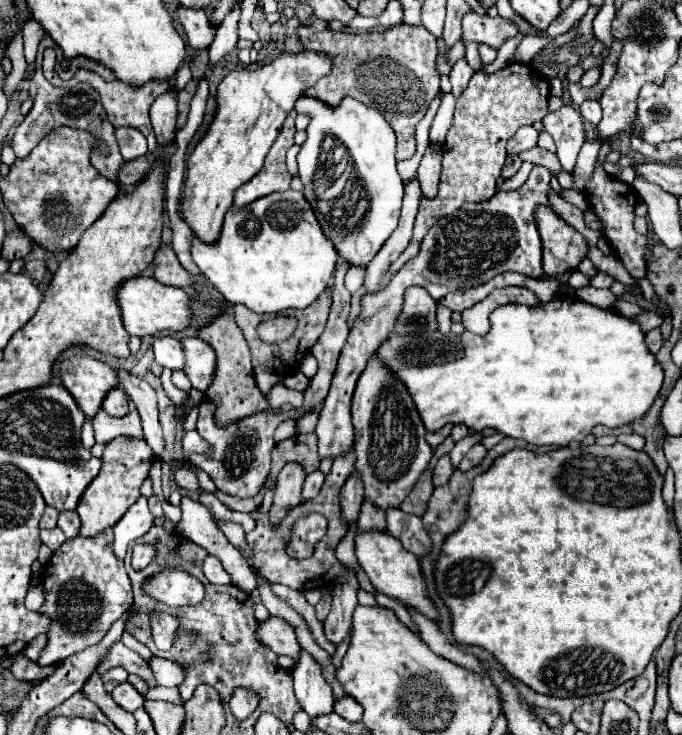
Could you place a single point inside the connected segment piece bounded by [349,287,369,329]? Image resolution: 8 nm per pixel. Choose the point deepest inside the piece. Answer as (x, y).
(358, 295)

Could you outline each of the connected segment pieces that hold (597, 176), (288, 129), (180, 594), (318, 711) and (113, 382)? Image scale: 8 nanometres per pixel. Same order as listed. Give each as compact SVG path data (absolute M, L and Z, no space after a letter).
M595 163L593 175L589 183L585 183L585 195L591 205L591 209L597 213L597 217L603 221L603 235L609 239L615 255L619 261L625 265L625 269L635 277L643 279L647 271L647 261L645 261L645 249L647 249L647 237L639 235L634 229L635 205L637 205L637 193L631 185L617 181L615 177L607 175L599 163Z
M291 111L287 115L283 129L281 129L281 135L273 143L273 147L265 159L263 169L249 183L245 183L241 189L237 189L237 193L235 193L237 207L245 207L245 205L253 203L255 199L261 199L273 191L287 191L289 189L291 173L287 171L287 165L285 165L285 153L295 143L293 141L295 115L297 115L295 111Z
M167 569L161 575L149 579L147 589L153 597L169 607L195 605L203 599L203 585L181 569Z
M301 651L299 663L293 667L293 681L295 681L295 695L301 709L309 717L327 715L333 711L333 695L331 687L323 679L321 667L313 657Z
M75 355L71 361L63 361L61 379L87 419L97 415L101 399L117 387L117 371L107 363L91 359L89 355Z

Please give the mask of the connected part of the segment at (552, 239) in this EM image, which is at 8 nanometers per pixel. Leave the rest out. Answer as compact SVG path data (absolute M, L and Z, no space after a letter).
M539 207L535 219L543 239L543 273L559 275L575 271L589 251L585 237L557 217L549 207Z

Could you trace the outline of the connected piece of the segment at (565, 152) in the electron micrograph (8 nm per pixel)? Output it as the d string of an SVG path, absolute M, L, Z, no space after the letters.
M563 105L555 113L547 113L543 119L545 131L553 137L557 145L557 157L565 171L573 171L579 149L585 141L583 117L573 105Z

